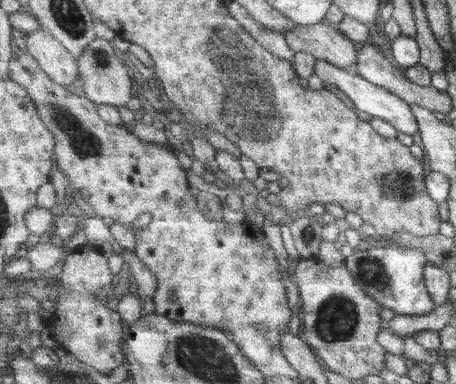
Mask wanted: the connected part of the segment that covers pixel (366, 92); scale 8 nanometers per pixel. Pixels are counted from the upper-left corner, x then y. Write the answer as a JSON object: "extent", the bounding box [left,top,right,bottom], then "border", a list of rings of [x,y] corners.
{"extent":[315,59,419,136],"border":[[[317,59],[315,74],[322,82],[336,86],[356,105],[358,110],[369,113],[372,117],[379,117],[387,121],[387,123],[393,125],[400,133],[405,133],[405,135],[411,136],[419,131],[419,127],[416,126],[416,119],[413,118],[409,109],[408,102],[401,97],[397,97],[396,94],[393,94],[391,90],[385,89],[384,86],[374,85],[361,77],[361,75],[356,74],[354,70],[348,71],[335,67],[335,65],[331,65],[331,63],[323,61],[323,59]]]}

